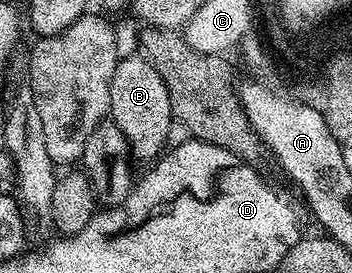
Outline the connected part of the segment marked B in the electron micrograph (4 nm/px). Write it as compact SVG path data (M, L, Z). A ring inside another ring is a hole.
M124 56L116 64L115 74L111 80L109 117L125 135L130 156L136 162L139 160L151 163L164 152L163 144L166 143L167 136L171 133L173 118L169 91L165 91L165 83L161 75L157 75L157 71L151 66L146 56L138 56Z

